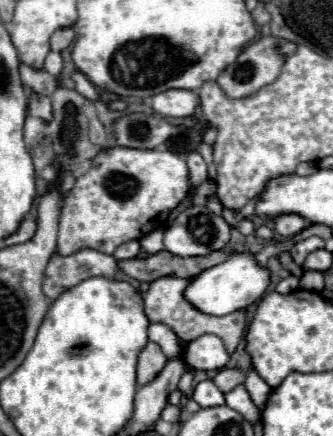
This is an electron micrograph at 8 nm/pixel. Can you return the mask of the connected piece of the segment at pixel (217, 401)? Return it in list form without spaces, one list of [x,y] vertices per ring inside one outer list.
[[[202,380],[196,384],[194,388],[194,396],[192,396],[202,408],[210,408],[210,406],[220,406],[224,404],[224,394],[216,388],[216,384],[212,380]]]

